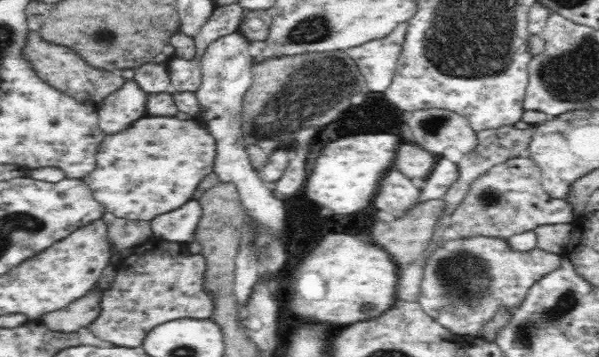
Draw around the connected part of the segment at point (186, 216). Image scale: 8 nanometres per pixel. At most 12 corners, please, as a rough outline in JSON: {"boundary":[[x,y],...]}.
{"boundary":[[197,200],[149,221],[153,237],[188,243],[201,216]]}

